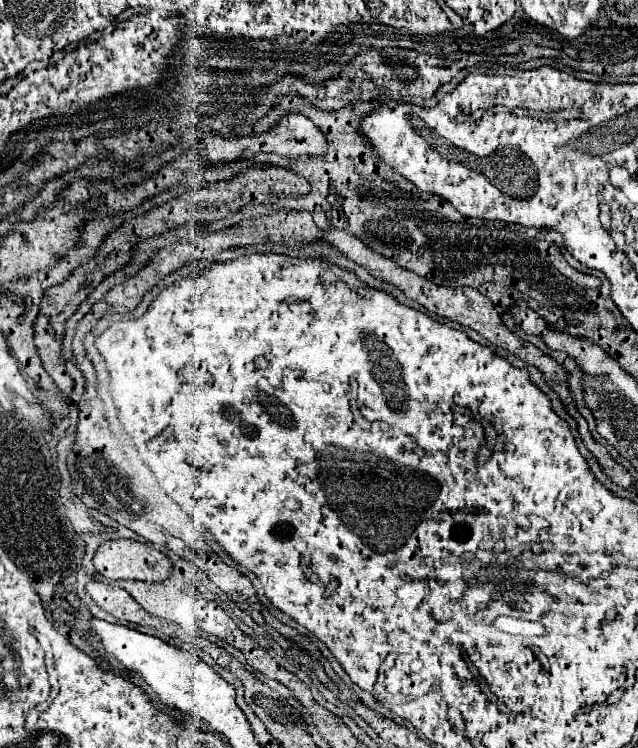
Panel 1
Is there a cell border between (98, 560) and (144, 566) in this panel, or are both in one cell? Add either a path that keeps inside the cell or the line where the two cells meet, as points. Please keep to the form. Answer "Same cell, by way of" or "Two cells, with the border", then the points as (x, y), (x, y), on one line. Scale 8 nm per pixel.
Same cell, by way of (122, 552)

